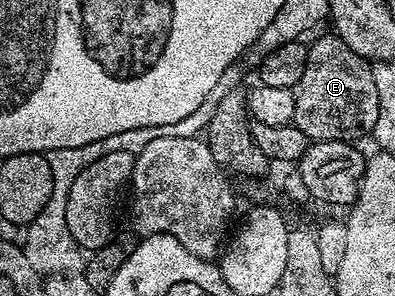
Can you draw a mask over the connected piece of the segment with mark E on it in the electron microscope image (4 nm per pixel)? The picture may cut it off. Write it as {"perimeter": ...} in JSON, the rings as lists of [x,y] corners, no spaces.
{"perimeter":[[[335,33],[311,40],[306,73],[295,87],[292,126],[302,129],[309,141],[360,141],[378,121],[378,85],[374,85],[369,60],[358,57]]]}

